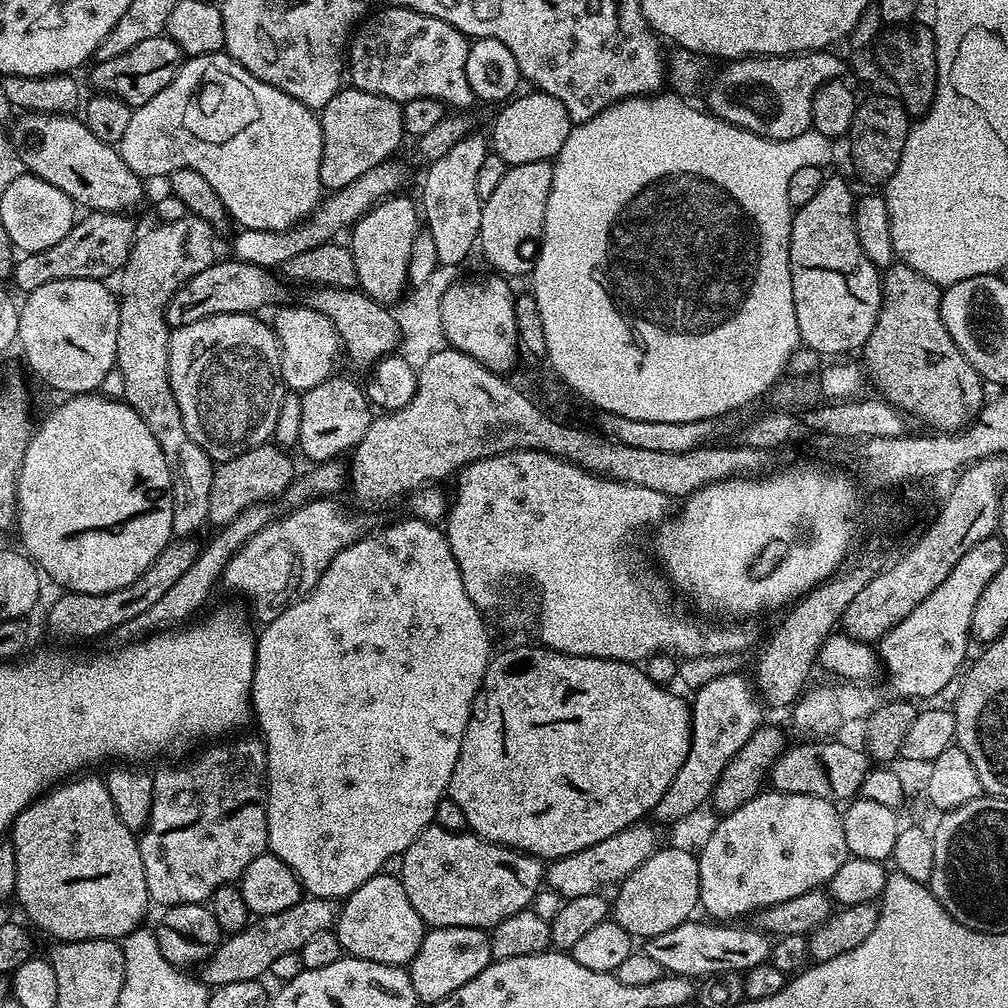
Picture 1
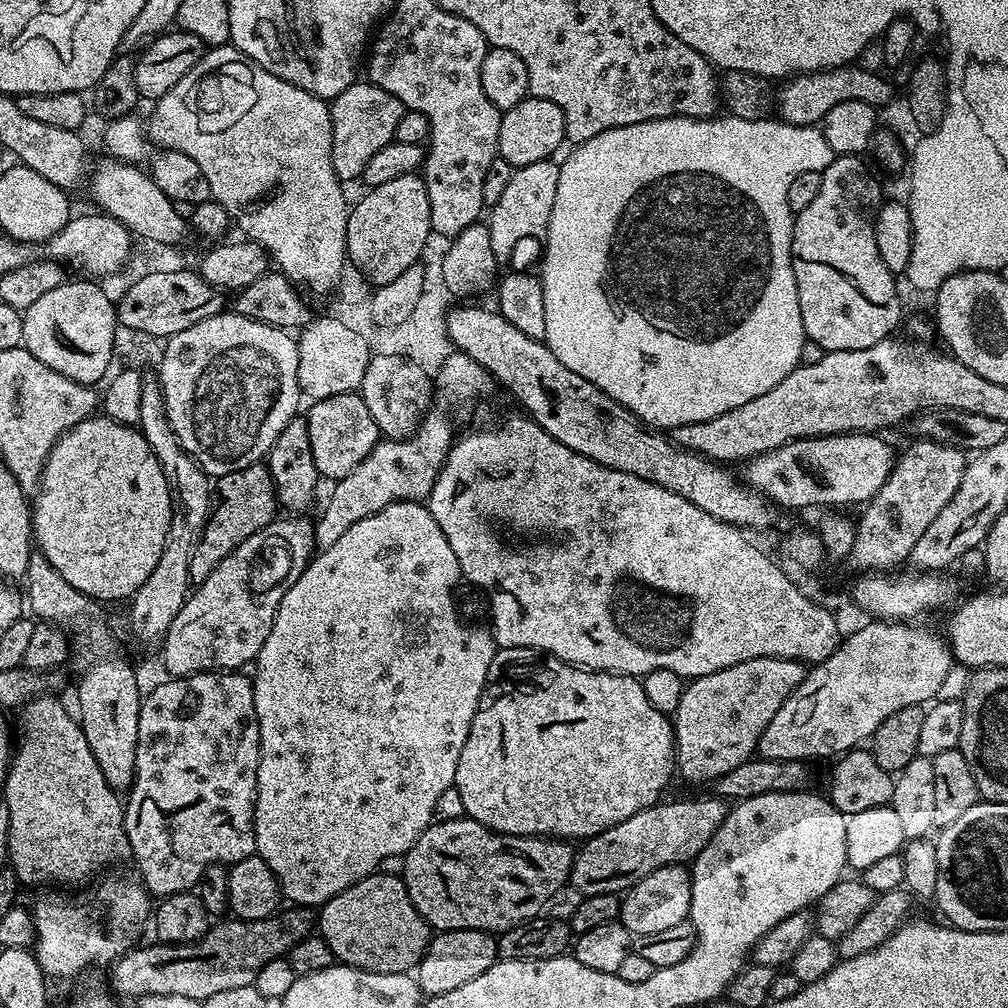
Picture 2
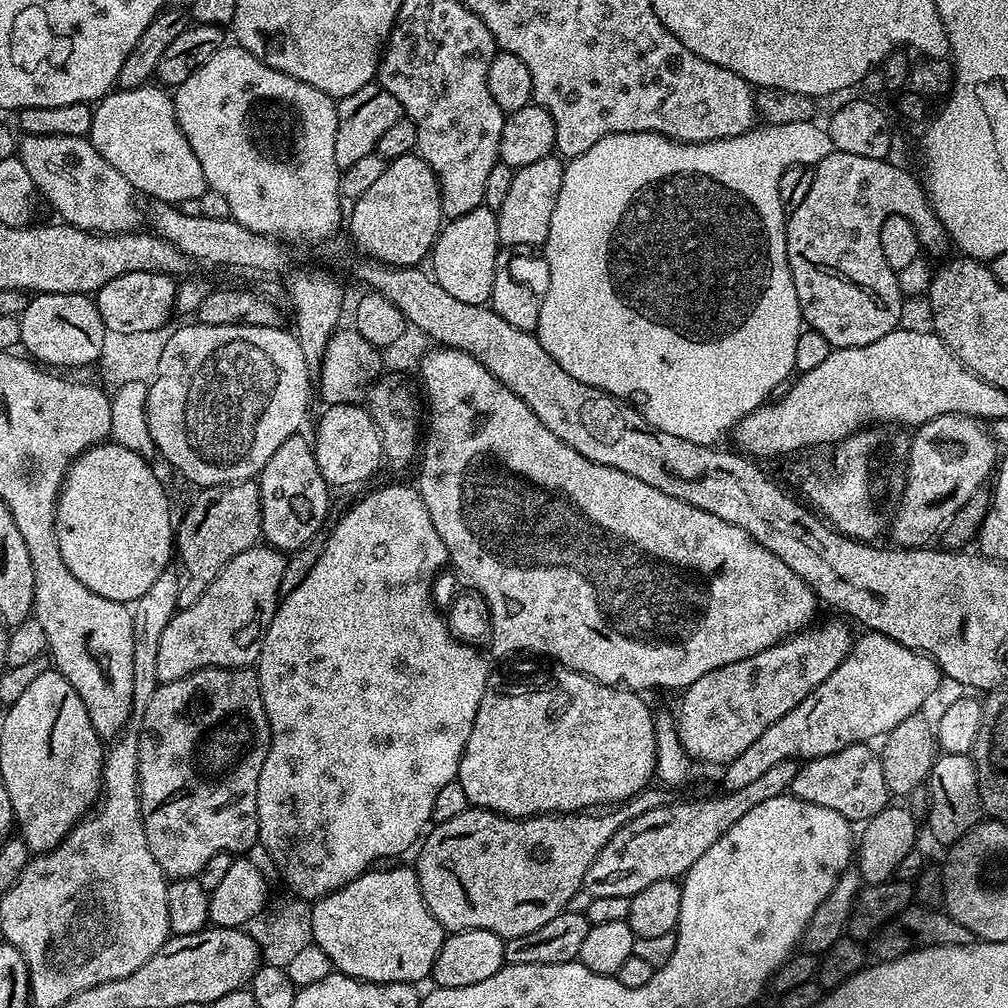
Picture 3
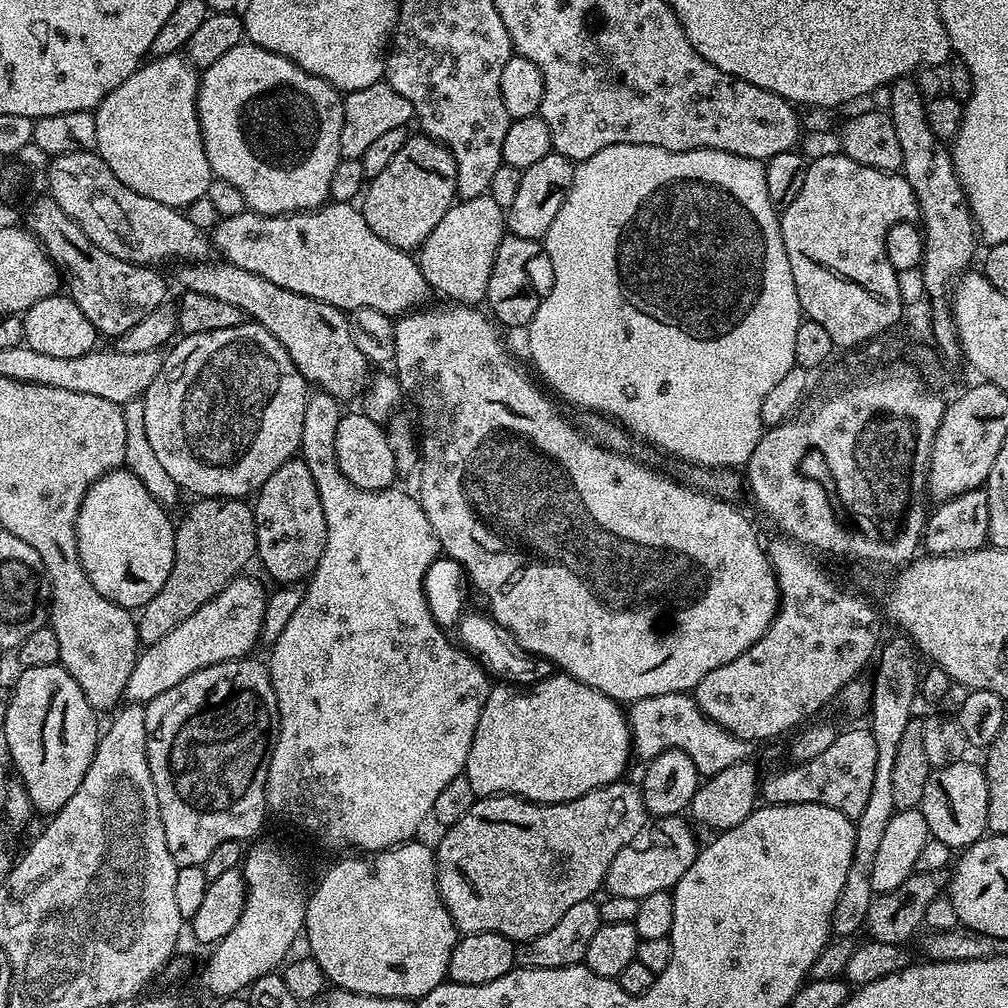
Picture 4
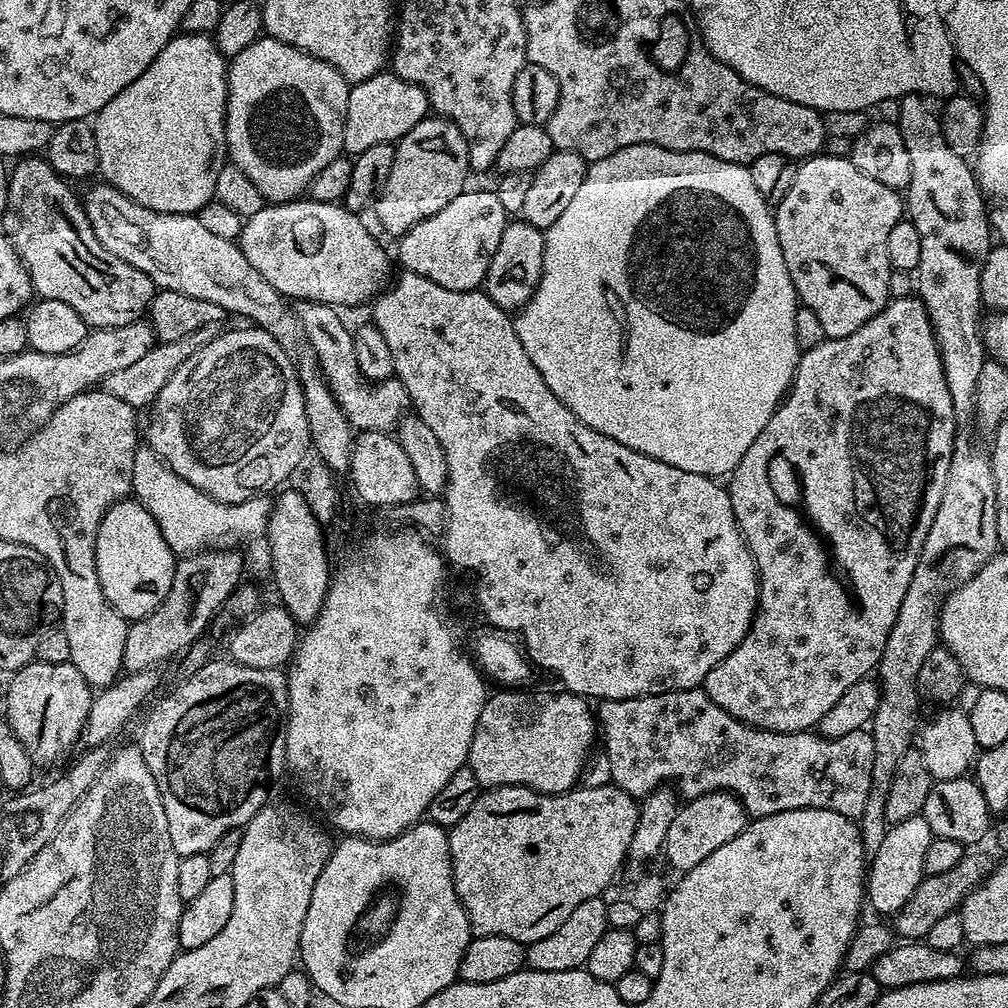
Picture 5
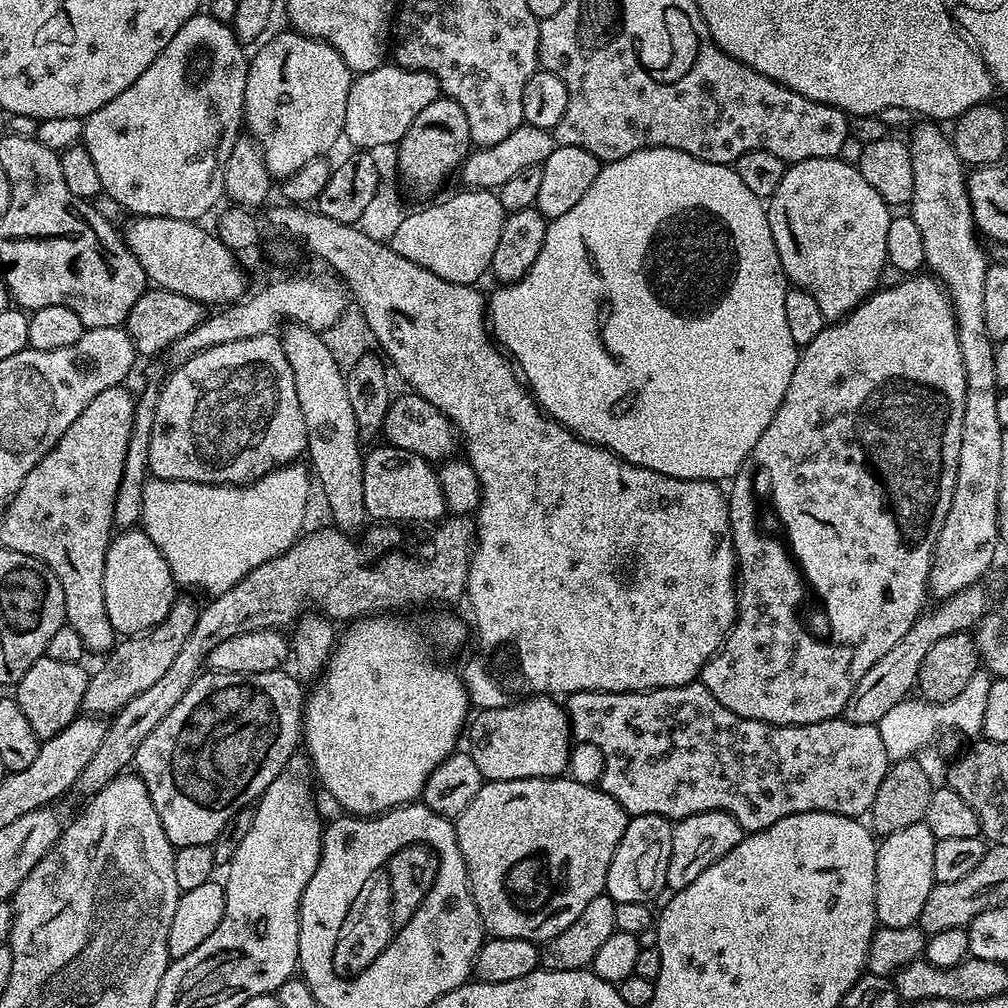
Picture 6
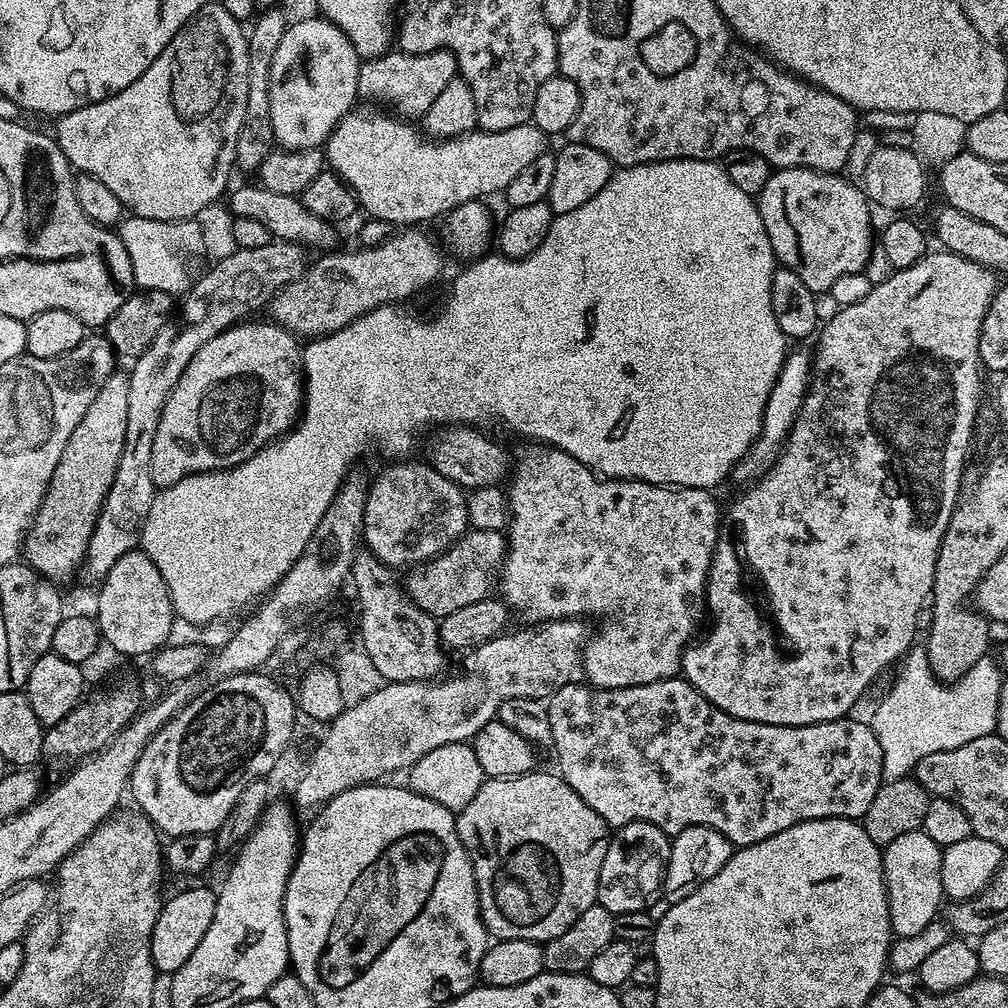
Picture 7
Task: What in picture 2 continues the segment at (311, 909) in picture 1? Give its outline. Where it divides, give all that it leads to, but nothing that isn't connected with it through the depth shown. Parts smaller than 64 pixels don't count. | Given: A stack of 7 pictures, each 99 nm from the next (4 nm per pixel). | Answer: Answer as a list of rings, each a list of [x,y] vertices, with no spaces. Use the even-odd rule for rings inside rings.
[[[303,907],[289,909],[264,920],[221,919],[192,944],[152,942],[149,948],[140,946],[125,952],[111,965],[112,988],[120,996],[177,995],[201,1001],[222,994],[222,990],[253,986],[266,962],[287,957],[289,950],[313,931],[313,917],[311,920]]]

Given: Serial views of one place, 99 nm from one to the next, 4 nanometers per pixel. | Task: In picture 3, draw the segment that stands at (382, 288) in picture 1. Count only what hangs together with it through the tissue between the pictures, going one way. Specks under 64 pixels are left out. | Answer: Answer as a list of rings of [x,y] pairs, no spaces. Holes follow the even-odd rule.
[[[400,158],[392,165],[392,169],[382,177],[379,182],[374,182],[374,186],[370,186],[370,190],[366,190],[366,194],[355,197],[351,201],[348,209],[348,237],[351,249],[358,255],[368,259],[365,260],[369,265],[377,268],[390,268],[390,269],[410,269],[417,267],[421,263],[420,259],[425,259],[426,253],[429,251],[430,245],[433,243],[434,237],[438,232],[438,199],[437,188],[435,181],[432,180],[431,173],[428,172],[428,167],[419,159],[413,158]]]

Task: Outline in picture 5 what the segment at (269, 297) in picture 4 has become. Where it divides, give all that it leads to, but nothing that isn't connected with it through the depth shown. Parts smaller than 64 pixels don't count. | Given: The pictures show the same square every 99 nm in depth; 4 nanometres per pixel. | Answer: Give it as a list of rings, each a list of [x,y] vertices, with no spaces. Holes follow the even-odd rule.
[[[304,302],[299,308],[301,329],[316,357],[316,367],[324,375],[324,381],[330,386],[338,406],[342,406],[353,429],[360,432],[391,433],[405,419],[410,408],[406,386],[402,386],[402,382],[395,378],[369,382],[360,375],[353,329],[344,325],[344,320],[340,317],[343,315],[333,305]]]

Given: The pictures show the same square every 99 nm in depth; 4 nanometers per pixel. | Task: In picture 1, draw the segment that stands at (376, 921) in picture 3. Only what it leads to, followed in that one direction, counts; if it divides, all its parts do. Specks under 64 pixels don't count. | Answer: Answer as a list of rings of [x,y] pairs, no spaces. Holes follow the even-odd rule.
[[[381,874],[362,882],[358,890],[343,897],[334,931],[341,949],[349,956],[379,964],[407,966],[412,963],[414,954],[418,954],[426,925],[418,910],[410,906],[410,898],[406,898],[399,879],[395,875]]]

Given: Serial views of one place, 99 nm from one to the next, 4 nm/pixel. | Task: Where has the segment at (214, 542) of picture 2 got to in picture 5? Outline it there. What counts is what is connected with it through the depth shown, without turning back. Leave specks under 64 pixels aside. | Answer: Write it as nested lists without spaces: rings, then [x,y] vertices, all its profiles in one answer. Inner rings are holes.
[[[209,550],[193,552],[190,556],[177,559],[174,570],[174,582],[170,582],[170,594],[146,618],[129,623],[126,634],[126,650],[122,650],[123,671],[142,672],[155,669],[159,660],[168,660],[171,656],[179,657],[194,641],[201,639],[208,628],[208,623],[223,609],[224,603],[241,587],[240,575],[244,572],[244,560],[236,550]]]

